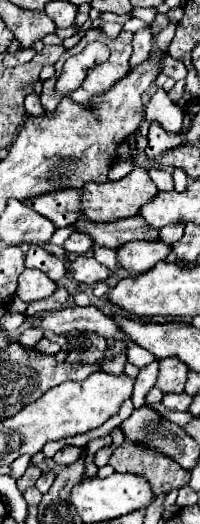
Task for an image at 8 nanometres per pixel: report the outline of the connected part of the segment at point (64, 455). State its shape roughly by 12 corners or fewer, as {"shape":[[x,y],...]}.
{"shape":[[66,446],[56,452],[54,462],[60,466],[78,460],[82,448]]}

